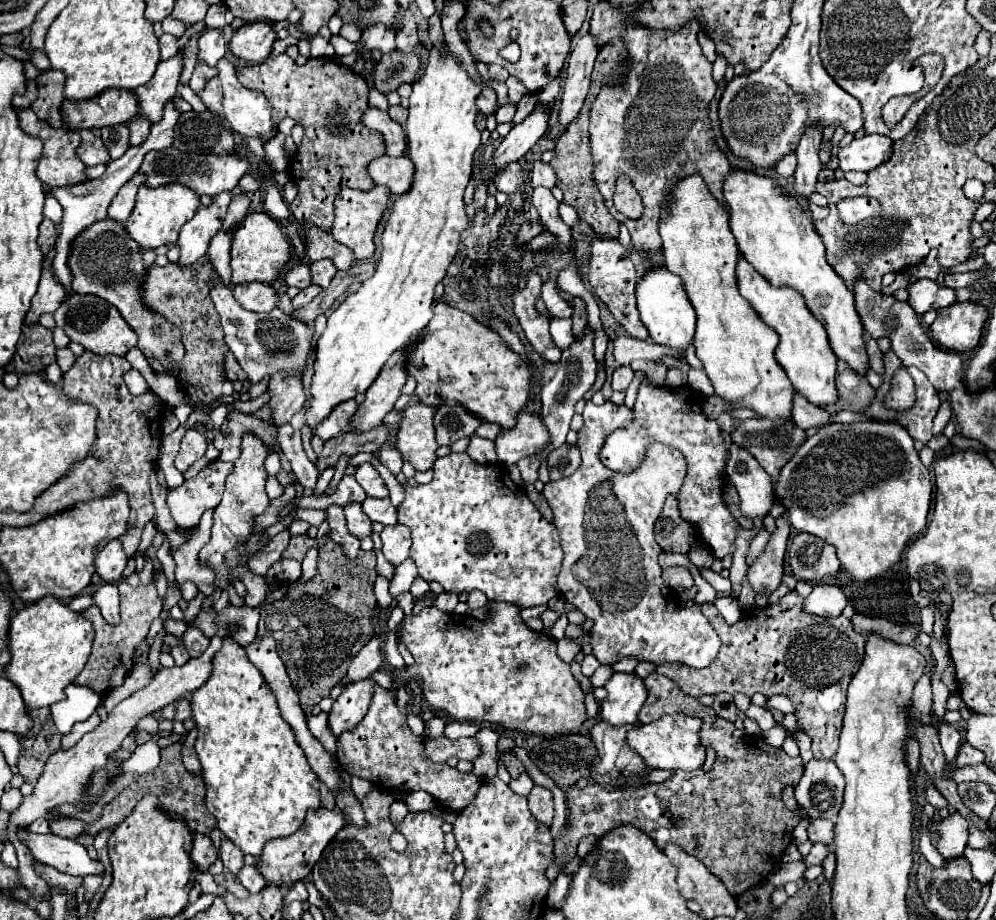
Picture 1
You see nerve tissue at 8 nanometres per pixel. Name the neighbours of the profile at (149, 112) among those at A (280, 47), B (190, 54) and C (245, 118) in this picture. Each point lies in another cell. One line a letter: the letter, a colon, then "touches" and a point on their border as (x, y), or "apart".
A: apart
B: touches (182, 67)
C: apart

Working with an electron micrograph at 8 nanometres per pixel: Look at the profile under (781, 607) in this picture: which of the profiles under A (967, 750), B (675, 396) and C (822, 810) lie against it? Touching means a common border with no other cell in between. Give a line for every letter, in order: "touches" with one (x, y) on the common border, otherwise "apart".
A: apart
B: apart
C: touches (823, 758)

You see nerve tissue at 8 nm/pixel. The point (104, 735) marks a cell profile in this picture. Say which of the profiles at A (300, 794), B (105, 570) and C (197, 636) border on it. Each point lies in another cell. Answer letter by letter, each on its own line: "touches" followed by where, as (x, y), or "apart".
A: touches (212, 667)
B: apart
C: touches (203, 651)

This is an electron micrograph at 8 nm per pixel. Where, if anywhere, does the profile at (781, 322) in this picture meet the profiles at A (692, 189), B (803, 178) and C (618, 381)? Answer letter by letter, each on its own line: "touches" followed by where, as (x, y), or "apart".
A: touches (765, 324)
B: apart
C: apart

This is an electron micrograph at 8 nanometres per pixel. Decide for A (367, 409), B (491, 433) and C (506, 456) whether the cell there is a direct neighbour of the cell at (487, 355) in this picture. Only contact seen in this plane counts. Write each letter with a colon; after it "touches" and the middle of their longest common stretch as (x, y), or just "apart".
A: touches (406, 362)
B: touches (495, 423)
C: touches (516, 420)

